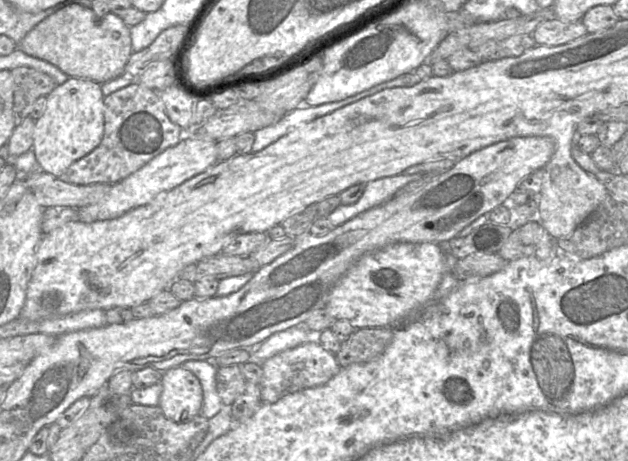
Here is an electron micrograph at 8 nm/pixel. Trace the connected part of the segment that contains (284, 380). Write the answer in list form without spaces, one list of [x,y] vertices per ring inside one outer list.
[[[306,342],[279,352],[261,363],[263,375],[259,383],[263,403],[275,403],[286,395],[326,384],[341,369],[335,355],[316,342]]]

